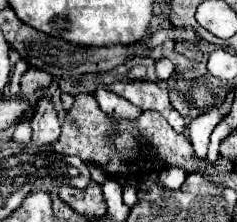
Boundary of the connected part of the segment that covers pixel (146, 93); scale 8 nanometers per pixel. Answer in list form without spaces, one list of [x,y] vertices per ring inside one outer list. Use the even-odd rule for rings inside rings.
[[[115,81],[111,85],[107,85],[109,91],[113,91],[115,95],[131,101],[137,107],[149,107],[159,111],[161,115],[165,115],[165,119],[169,121],[169,125],[177,131],[183,133],[185,131],[185,119],[181,117],[181,113],[177,113],[171,103],[169,103],[169,95],[167,89],[161,89],[157,83],[153,81]]]

